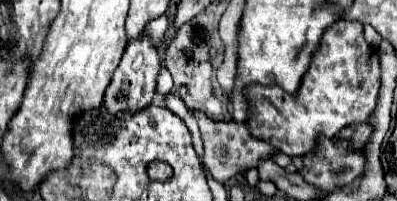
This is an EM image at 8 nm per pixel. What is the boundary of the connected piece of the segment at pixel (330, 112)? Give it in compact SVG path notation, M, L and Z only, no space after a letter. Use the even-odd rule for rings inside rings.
M339 20L323 32L319 50L301 78L299 92L291 96L277 84L249 84L243 88L249 114L245 124L251 136L259 136L259 140L265 140L287 156L303 156L315 148L319 134L333 138L343 126L365 122L377 106L379 86L379 58L363 38L363 24Z

